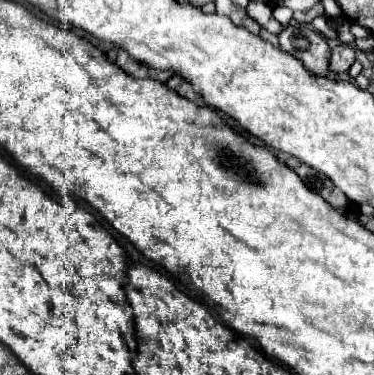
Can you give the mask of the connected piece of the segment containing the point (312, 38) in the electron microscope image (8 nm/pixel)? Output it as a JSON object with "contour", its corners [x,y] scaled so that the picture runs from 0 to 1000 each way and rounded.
{"contour":[[[770,67],[743,88],[749,131],[802,157],[818,184],[845,200],[872,200],[877,157],[882,157],[882,120],[872,104],[834,83],[818,67]]]}

